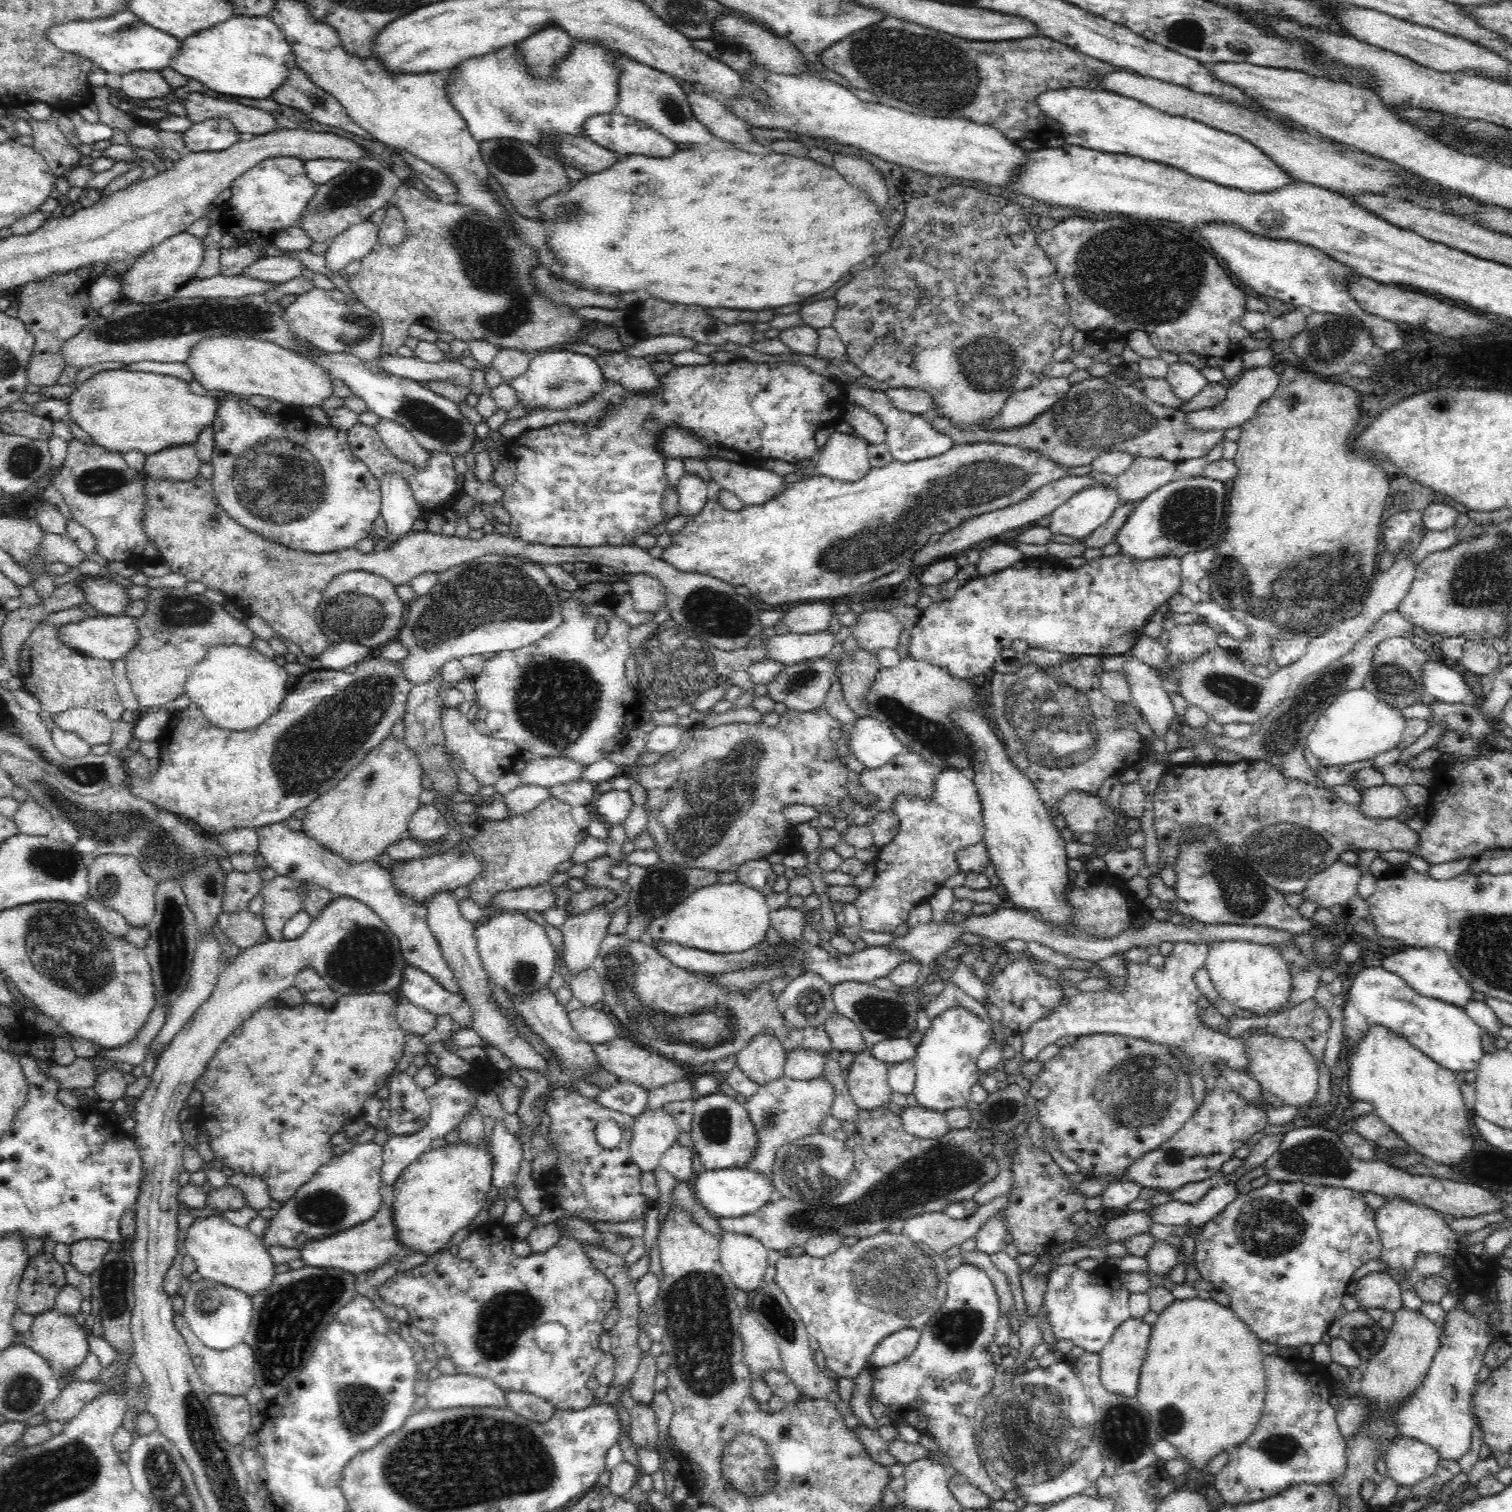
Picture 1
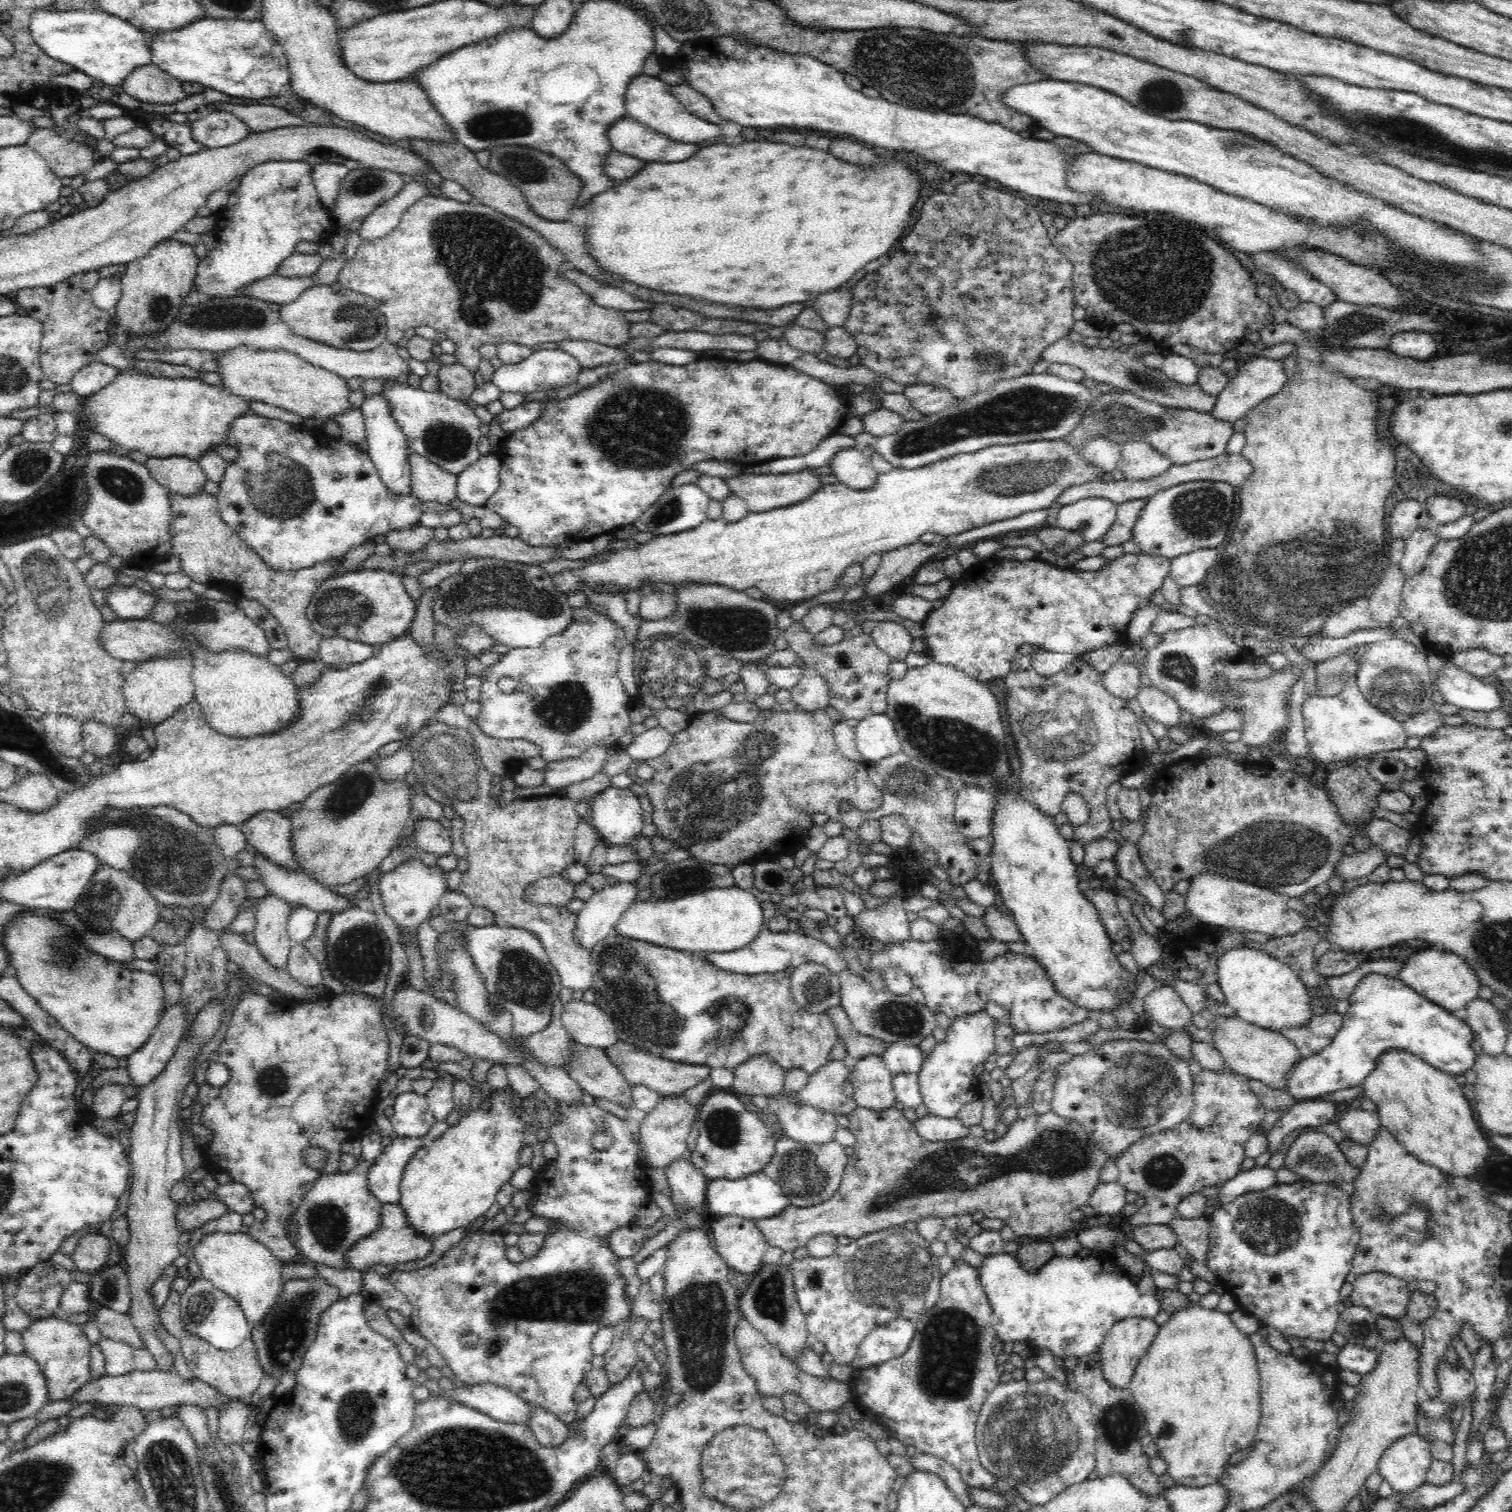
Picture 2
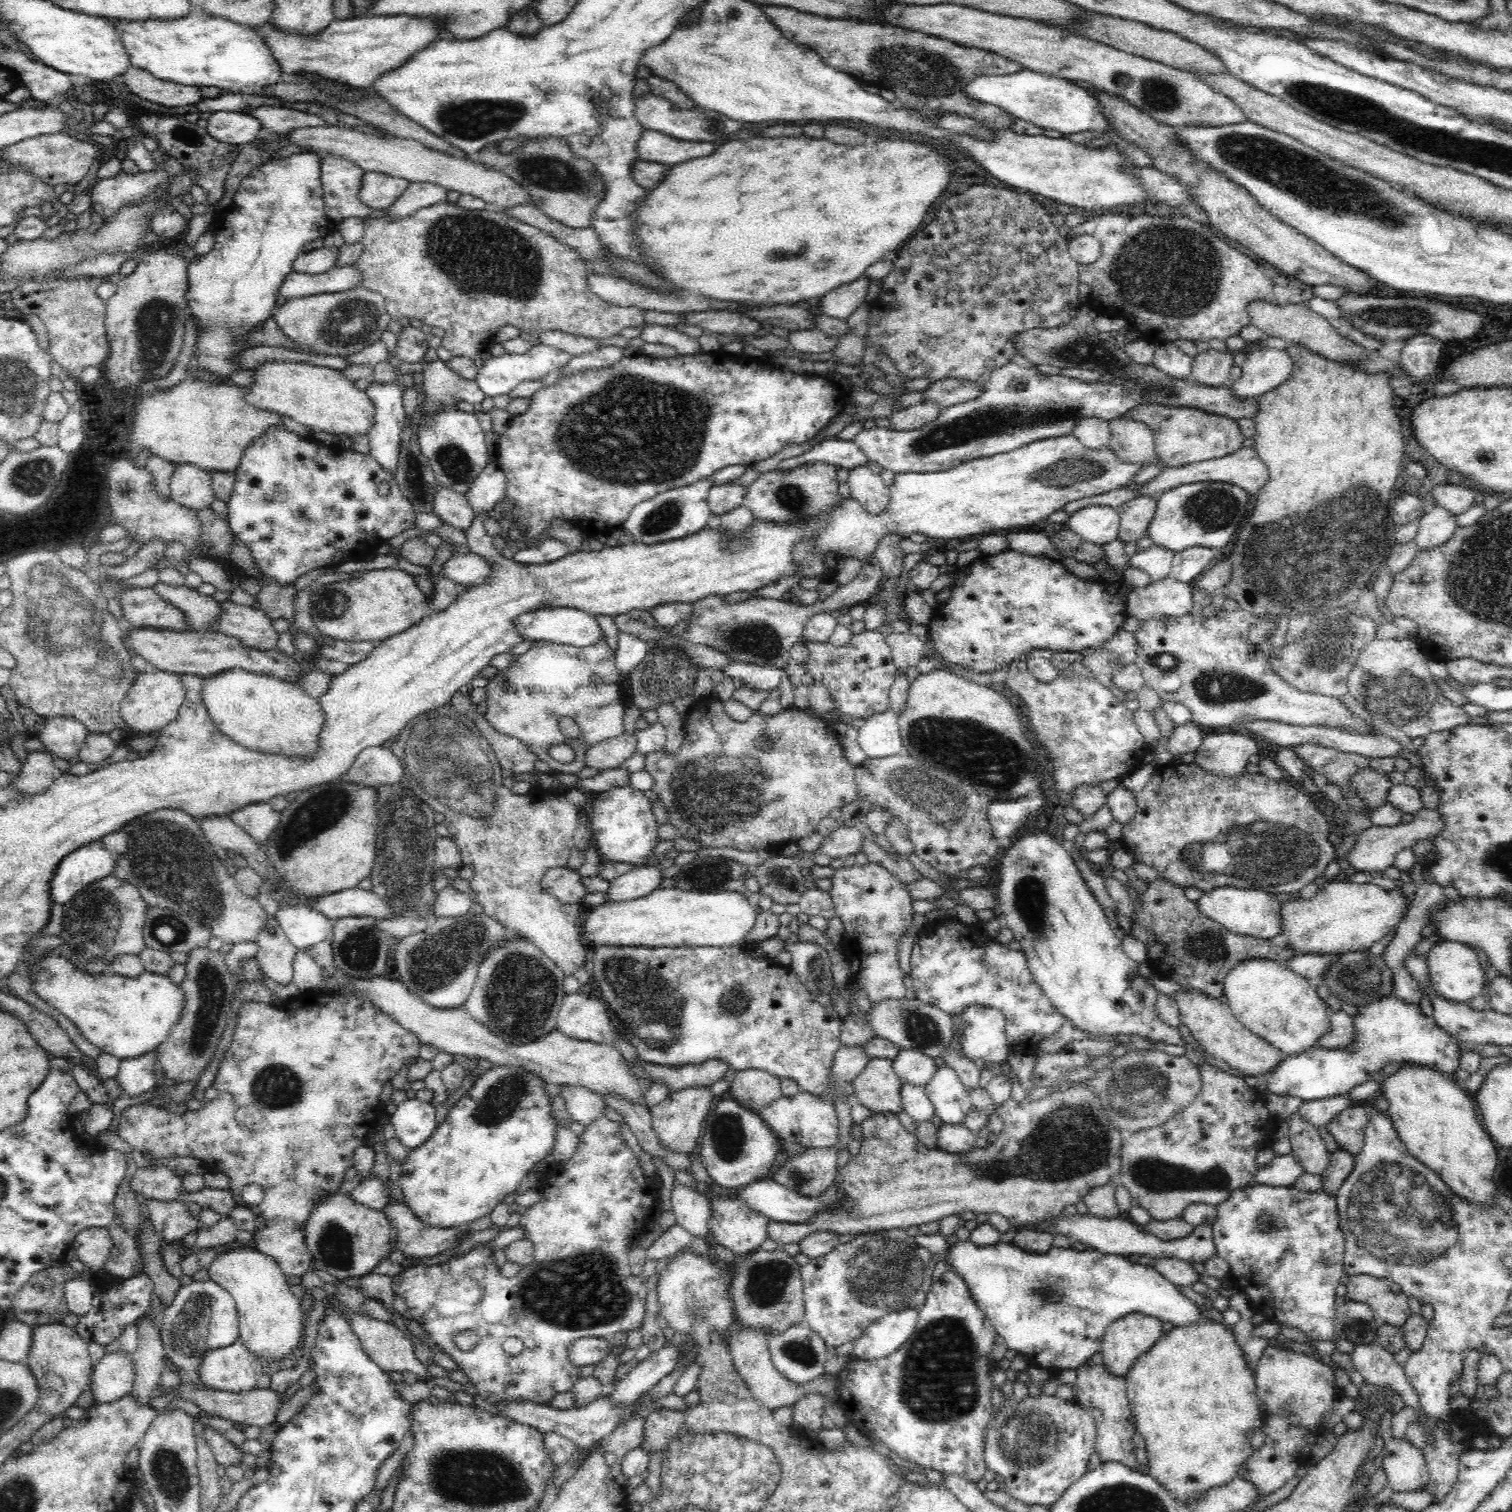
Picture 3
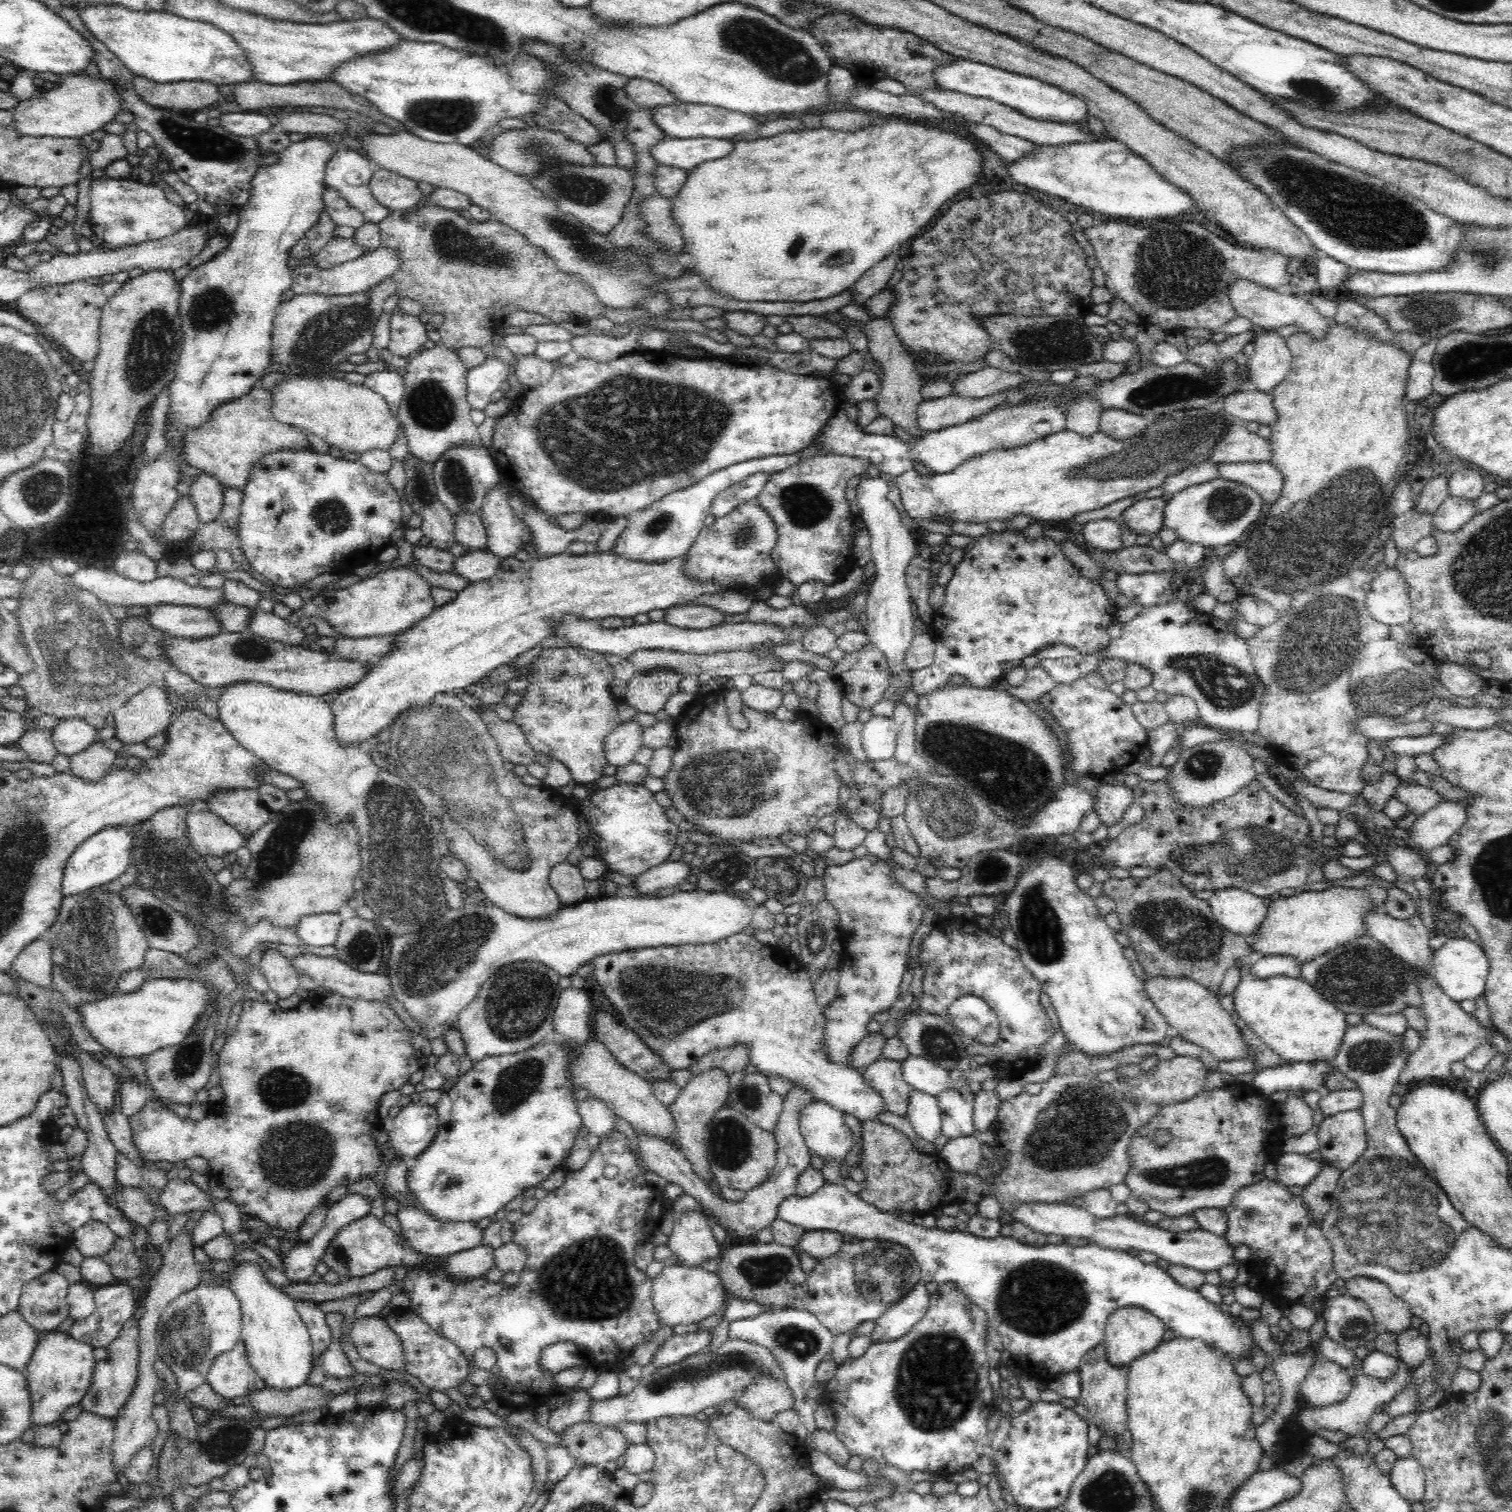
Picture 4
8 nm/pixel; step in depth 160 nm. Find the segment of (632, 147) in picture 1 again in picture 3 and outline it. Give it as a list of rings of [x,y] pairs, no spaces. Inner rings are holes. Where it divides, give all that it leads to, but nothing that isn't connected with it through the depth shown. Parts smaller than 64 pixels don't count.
[[[643,129],[636,144],[637,158],[669,165],[700,158],[714,152],[716,146],[708,142],[684,142],[667,134]]]

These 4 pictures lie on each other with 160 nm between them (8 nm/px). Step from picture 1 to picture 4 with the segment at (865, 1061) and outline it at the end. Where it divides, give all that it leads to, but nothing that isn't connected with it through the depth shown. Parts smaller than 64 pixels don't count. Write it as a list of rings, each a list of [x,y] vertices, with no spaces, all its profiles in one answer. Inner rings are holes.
[[[880,1058],[861,1073],[870,1088],[882,1097],[884,1111],[905,1116],[909,1106],[911,1086],[902,1078],[901,1061]]]

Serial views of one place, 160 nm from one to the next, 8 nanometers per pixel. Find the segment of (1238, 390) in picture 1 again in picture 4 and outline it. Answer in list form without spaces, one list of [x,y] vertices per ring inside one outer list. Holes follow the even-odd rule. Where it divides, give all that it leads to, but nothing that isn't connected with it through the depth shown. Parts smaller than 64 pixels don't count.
[[[1259,331],[1252,342],[1254,353],[1247,364],[1248,382],[1258,392],[1272,393],[1290,371],[1291,353],[1276,331]]]

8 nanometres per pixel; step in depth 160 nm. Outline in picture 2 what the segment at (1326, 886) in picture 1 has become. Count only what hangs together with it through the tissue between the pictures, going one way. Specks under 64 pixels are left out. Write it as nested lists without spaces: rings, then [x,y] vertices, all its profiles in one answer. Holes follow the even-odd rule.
[[[1374,847],[1372,850],[1356,852],[1353,856],[1344,855],[1333,869],[1333,875],[1338,875],[1344,883],[1359,880],[1370,875],[1380,864],[1385,863],[1386,857],[1382,850]]]

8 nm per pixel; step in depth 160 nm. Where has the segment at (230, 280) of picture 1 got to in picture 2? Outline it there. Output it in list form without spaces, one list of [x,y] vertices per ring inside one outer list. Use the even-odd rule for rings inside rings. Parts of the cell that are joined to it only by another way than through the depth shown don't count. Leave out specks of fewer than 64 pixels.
[[[278,275],[266,276],[256,282],[240,286],[238,294],[254,299],[275,302],[279,305],[290,304],[306,288],[312,287],[312,277],[286,278]]]

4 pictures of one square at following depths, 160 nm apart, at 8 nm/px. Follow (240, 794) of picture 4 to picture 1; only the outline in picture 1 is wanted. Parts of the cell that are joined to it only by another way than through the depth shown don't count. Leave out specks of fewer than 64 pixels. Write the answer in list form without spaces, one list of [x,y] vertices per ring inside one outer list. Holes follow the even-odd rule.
[[[274,823],[272,826],[264,826],[264,828],[260,828],[256,832],[258,832],[258,839],[260,839],[259,854],[266,859],[269,868],[274,869],[277,874],[294,878],[296,882],[308,885],[316,884],[326,888],[334,896],[350,897],[366,904],[378,914],[388,925],[388,928],[397,936],[399,950],[404,955],[407,964],[422,970],[426,975],[430,975],[436,982],[439,982],[448,992],[460,995],[463,998],[463,990],[461,990],[454,973],[450,971],[450,967],[448,967],[448,963],[446,963],[446,959],[442,955],[442,950],[440,950],[437,938],[429,927],[424,902],[414,901],[414,899],[402,895],[396,889],[394,877],[389,870],[384,869],[374,860],[350,863],[350,861],[342,859],[340,855],[328,851],[320,842],[308,838],[303,832],[294,832],[285,823]]]

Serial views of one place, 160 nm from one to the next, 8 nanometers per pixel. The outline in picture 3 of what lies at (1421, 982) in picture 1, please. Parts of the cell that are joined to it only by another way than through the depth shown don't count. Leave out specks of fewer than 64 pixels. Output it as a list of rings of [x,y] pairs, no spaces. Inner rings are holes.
[[[1440,941],[1438,944],[1434,944],[1429,951],[1428,955],[1425,956],[1425,960],[1430,982],[1427,987],[1427,995],[1422,994],[1418,1004],[1426,1016],[1432,1018],[1434,1013],[1434,1006],[1431,1005],[1429,999],[1430,993],[1434,993],[1436,997],[1444,997],[1444,999],[1452,1002],[1466,1003],[1473,996],[1484,992],[1485,973],[1475,950],[1459,942]]]

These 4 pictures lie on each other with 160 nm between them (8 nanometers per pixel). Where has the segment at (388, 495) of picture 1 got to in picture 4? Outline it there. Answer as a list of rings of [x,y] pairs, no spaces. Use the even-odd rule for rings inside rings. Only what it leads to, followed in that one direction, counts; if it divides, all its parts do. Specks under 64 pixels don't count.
[[[395,370],[374,372],[374,374],[366,377],[363,386],[382,395],[390,413],[398,420],[400,404],[402,404],[406,392],[406,384]]]

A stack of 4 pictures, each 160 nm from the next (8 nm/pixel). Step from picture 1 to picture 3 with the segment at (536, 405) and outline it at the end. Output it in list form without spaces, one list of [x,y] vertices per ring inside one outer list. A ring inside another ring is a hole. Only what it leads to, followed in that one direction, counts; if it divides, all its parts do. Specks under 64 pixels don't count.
[[[541,343],[540,346],[533,345],[526,354],[504,354],[498,358],[490,358],[478,370],[476,382],[486,396],[504,395],[510,393],[516,386],[520,386],[522,382],[536,382],[542,380],[555,369],[565,369],[570,360],[570,354],[565,351]]]

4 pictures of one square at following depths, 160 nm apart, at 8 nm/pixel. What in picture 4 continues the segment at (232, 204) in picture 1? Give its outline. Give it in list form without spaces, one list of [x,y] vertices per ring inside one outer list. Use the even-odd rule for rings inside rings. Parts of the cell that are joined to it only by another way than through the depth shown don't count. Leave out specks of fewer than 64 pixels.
[[[304,140],[303,142],[294,142],[290,148],[283,150],[278,156],[274,164],[270,166],[260,166],[254,176],[250,178],[250,198],[246,204],[236,208],[238,213],[238,223],[236,229],[231,235],[226,235],[227,245],[221,252],[218,252],[209,261],[206,261],[198,266],[190,268],[188,274],[179,282],[181,284],[181,295],[179,298],[179,315],[182,317],[182,332],[184,336],[184,344],[182,344],[182,352],[180,354],[178,366],[175,372],[174,381],[170,387],[170,419],[174,423],[186,425],[186,427],[198,427],[209,420],[210,414],[221,405],[224,405],[229,400],[240,398],[250,392],[257,385],[261,377],[265,373],[266,367],[271,362],[271,332],[275,312],[280,303],[282,303],[282,294],[291,288],[293,281],[293,269],[289,267],[290,250],[296,246],[297,242],[305,237],[312,226],[314,226],[320,214],[325,211],[325,200],[323,192],[325,189],[324,174],[326,164],[330,157],[337,151],[337,148],[329,142],[322,140]]]

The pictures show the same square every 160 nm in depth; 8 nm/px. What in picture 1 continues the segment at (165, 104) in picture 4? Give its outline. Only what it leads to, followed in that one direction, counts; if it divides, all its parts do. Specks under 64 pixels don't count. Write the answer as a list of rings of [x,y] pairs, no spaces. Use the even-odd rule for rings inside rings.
[[[132,71],[121,76],[119,89],[130,98],[139,98],[146,100],[147,98],[162,98],[171,91],[171,86],[166,83],[166,80],[160,75],[160,71]]]

